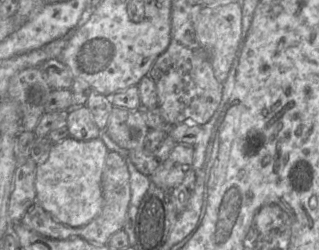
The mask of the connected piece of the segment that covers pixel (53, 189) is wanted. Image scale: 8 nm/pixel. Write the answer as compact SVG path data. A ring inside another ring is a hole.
M69 136L52 143L47 156L37 163L36 202L63 225L82 227L89 224L102 210L102 174L108 152L100 137L79 141Z

